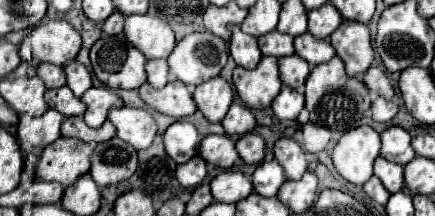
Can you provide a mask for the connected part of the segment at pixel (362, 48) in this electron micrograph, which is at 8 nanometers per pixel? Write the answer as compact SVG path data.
M343 20L341 26L331 34L331 44L337 56L345 64L349 76L363 74L373 62L373 46L369 28L361 22Z

